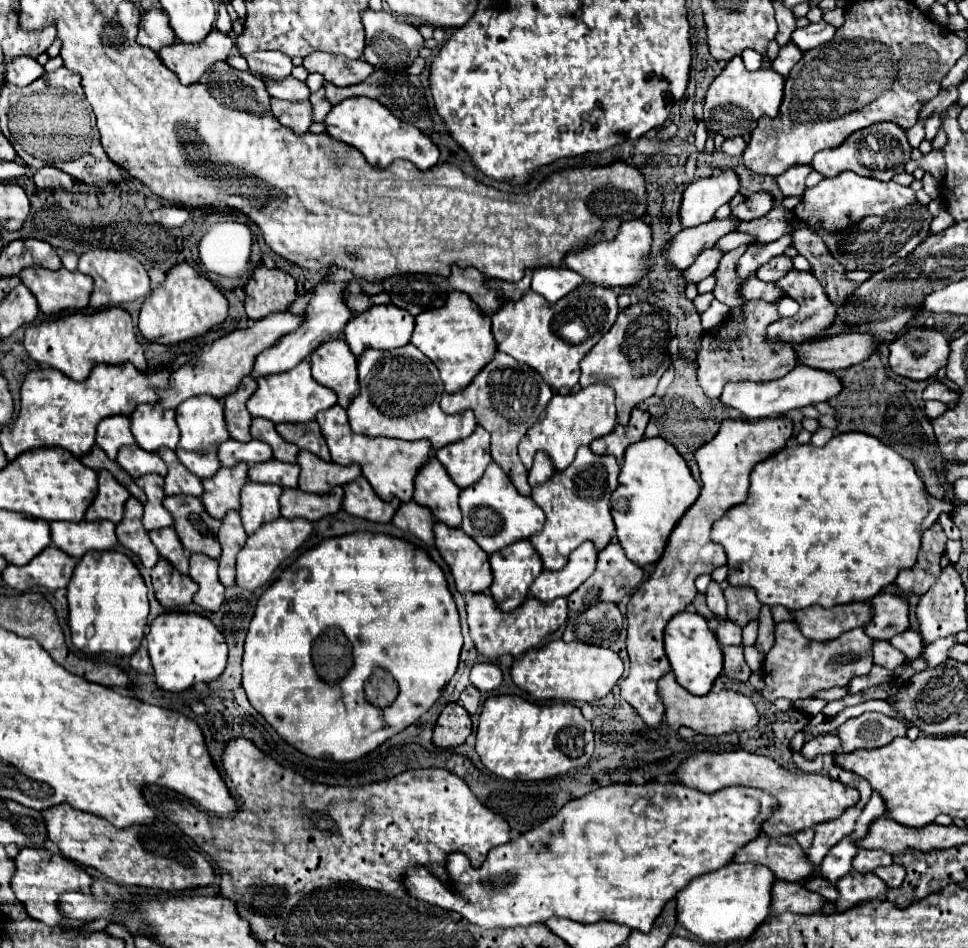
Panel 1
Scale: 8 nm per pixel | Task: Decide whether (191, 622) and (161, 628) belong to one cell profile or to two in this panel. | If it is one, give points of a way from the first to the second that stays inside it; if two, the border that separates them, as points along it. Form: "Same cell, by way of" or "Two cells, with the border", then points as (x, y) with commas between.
Same cell, by way of (172, 626)

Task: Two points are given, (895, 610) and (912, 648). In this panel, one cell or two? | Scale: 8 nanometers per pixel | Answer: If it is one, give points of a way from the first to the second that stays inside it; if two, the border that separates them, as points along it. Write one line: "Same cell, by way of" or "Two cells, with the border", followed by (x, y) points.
Two cells, with the border (890, 642), (890, 639), (892, 639), (892, 637), (895, 637), (896, 635), (898, 635), (898, 633), (907, 631), (910, 628)

